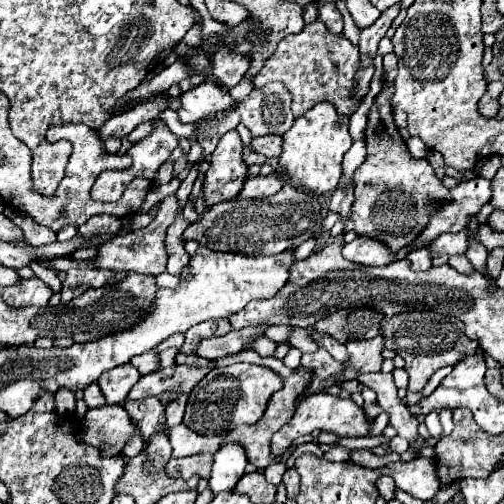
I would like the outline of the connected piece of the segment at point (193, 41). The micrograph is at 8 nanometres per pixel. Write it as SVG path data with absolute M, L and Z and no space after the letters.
M195 23L193 27L185 35L185 37L183 38L183 41L188 46L199 46L203 41L201 29L202 29L202 24Z

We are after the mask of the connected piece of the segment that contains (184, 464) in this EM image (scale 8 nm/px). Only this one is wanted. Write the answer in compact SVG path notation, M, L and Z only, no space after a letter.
M191 455L183 459L169 459L165 469L169 471L171 477L191 479L193 475L199 475L201 479L209 479L211 465L213 465L213 455Z

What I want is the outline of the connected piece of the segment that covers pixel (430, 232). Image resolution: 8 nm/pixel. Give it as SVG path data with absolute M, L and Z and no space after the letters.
M475 177L471 181L461 181L455 189L451 189L451 203L443 203L439 211L431 215L429 225L421 231L415 245L427 243L427 239L435 239L441 233L457 233L467 227L467 223L481 211L485 203L491 199L491 181L483 177Z

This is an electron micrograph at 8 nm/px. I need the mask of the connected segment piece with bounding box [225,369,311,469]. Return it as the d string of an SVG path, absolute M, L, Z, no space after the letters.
M295 369L293 375L283 381L283 389L279 389L279 391L273 395L273 399L269 401L265 415L263 415L255 425L239 425L239 427L235 427L235 429L225 437L225 441L239 441L239 443L243 443L250 463L253 463L253 465L259 467L259 469L269 467L269 465L275 461L273 455L271 455L271 451L269 451L271 437L293 417L293 413L295 413L295 409L297 409L297 403L299 403L299 397L307 391L309 385L311 385L311 373L307 373L307 371L303 371L303 369Z

